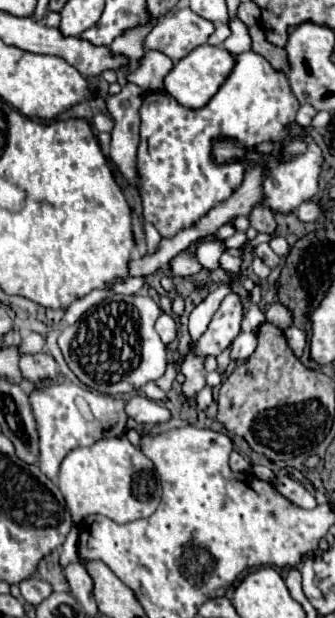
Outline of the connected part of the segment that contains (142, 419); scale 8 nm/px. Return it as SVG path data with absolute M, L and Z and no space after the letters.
M139 394L125 402L125 412L133 422L143 424L143 426L161 424L171 418L167 408L163 408L155 400L149 400L147 396L139 396Z

